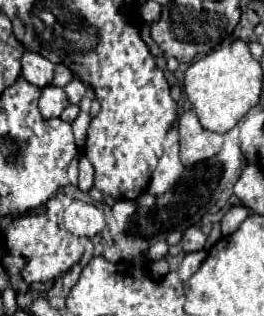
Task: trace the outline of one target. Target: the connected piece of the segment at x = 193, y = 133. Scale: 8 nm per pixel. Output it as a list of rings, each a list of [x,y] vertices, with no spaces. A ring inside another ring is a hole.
[[[187,111],[179,117],[179,141],[181,141],[181,161],[185,165],[193,165],[205,159],[215,157],[221,151],[223,137],[211,131],[205,131],[197,115],[193,111]]]

